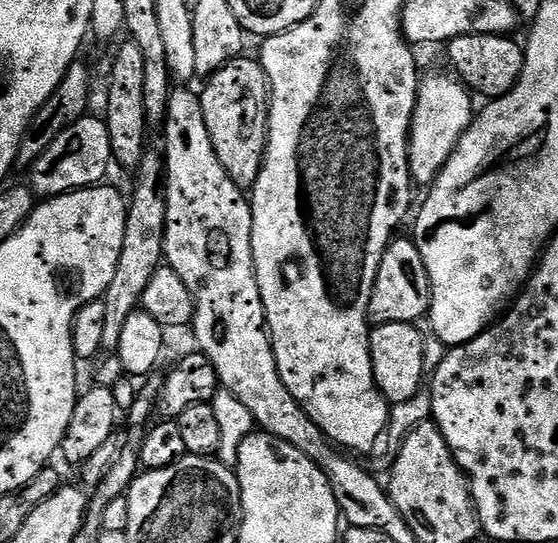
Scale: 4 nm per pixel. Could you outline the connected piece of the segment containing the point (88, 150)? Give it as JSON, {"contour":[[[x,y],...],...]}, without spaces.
{"contour":[[[94,115],[82,117],[73,123],[51,146],[33,162],[29,170],[29,185],[40,198],[60,197],[63,193],[74,193],[77,189],[90,189],[102,182],[107,168],[112,168],[113,158],[106,120],[99,121]]]}

